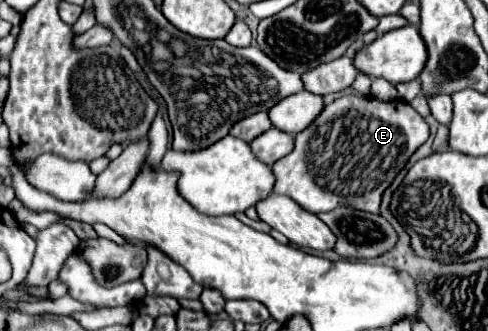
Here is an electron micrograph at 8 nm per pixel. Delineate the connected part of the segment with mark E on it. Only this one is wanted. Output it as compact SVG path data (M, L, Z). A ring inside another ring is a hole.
M345 95L335 99L327 105L317 119L295 135L295 147L289 155L273 163L275 187L273 193L287 195L295 203L299 203L305 211L323 213L331 211L339 205L347 205L367 213L379 213L379 203L383 191L395 179L395 175L403 169L407 159L415 153L419 145L427 141L427 123L425 119L405 101L379 101L375 97L359 97L359 95Z

